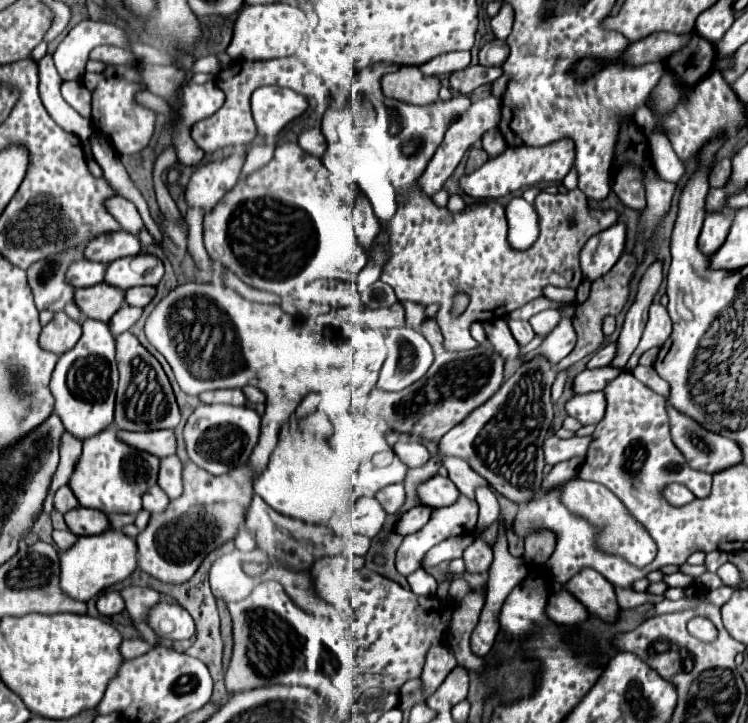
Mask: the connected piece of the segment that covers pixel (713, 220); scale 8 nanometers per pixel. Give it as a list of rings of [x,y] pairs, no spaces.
[[[708,212],[698,238],[698,250],[706,256],[714,254],[724,244],[730,224],[732,224],[732,218],[726,212]]]

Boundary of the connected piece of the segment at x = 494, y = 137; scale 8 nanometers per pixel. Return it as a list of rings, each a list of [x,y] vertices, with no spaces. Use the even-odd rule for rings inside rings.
[[[492,128],[490,132],[486,132],[486,136],[482,136],[482,148],[488,152],[490,158],[506,150],[506,144],[502,144],[502,136],[498,136],[498,128]]]

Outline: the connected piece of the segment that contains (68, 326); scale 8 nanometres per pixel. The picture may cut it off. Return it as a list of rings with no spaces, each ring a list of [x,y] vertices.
[[[58,312],[58,314],[54,314],[54,320],[42,328],[38,344],[40,344],[40,348],[60,356],[66,350],[74,348],[80,334],[82,334],[80,324],[70,320],[64,312]]]

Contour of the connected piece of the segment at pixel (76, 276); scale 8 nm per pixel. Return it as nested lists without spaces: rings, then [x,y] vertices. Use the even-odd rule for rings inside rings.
[[[84,258],[70,266],[70,272],[66,272],[66,280],[70,280],[70,284],[74,284],[74,288],[94,286],[104,280],[104,270],[106,270],[106,264],[90,262]]]

